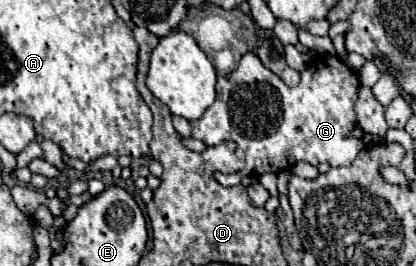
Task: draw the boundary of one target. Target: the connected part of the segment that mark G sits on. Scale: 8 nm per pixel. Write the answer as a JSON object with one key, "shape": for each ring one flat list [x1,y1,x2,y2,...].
{"shape":[[247,52,231,74,217,78,217,100,199,120,189,122,191,138,205,144,231,140,243,148,243,170,213,174,221,186,235,186,243,176,261,176,265,172,279,174,291,170,297,162,309,162,313,166,319,166,321,162,345,166,365,148,359,138,349,136,357,124,355,102,359,88,359,72,337,56,321,56,303,70,301,84,289,88,279,76,265,68,253,52]]}

